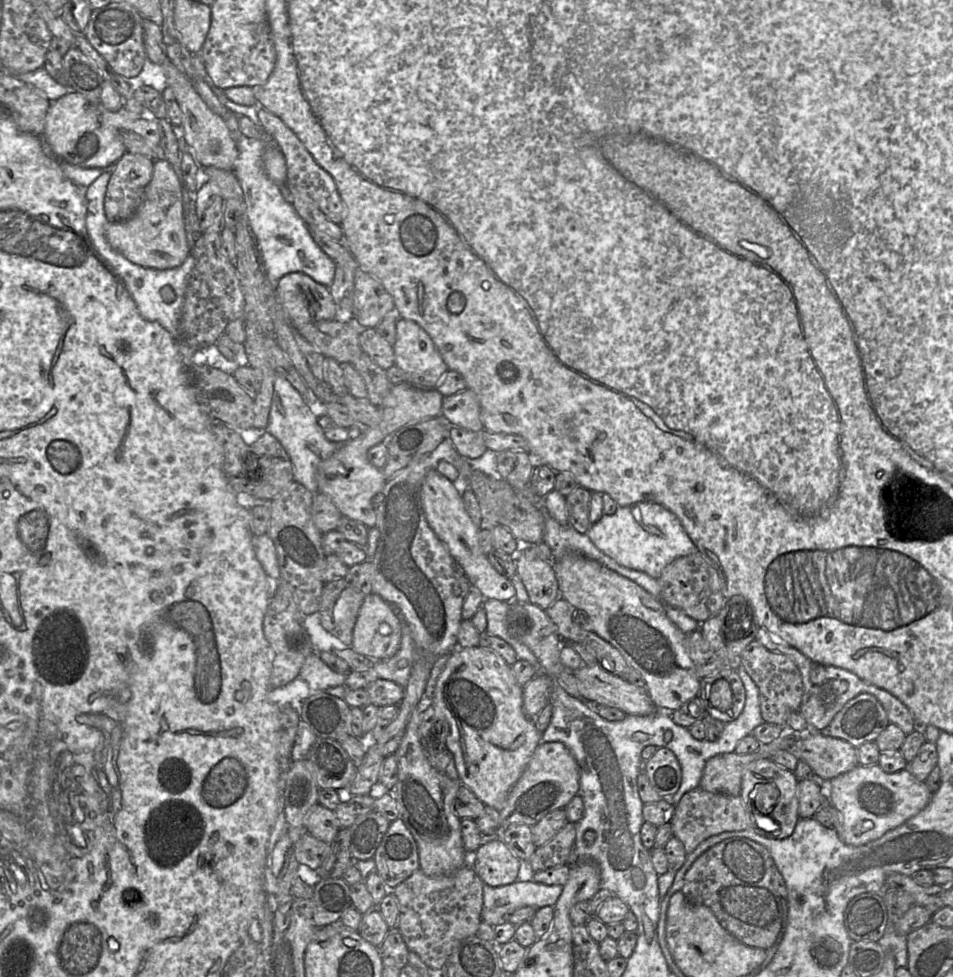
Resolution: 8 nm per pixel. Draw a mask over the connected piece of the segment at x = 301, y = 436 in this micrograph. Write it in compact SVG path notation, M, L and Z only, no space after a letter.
M276 375L266 431L275 437L287 452L293 465L294 481L302 484L313 494L318 492L319 463L344 444L331 442L326 438L324 430L318 424L320 413L286 378Z

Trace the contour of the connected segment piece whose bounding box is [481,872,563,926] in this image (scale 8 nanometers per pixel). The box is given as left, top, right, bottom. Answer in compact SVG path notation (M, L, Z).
M529 872L517 881L499 887L492 887L483 883L482 921L496 926L504 921L504 917L526 906L536 909L545 906L553 907L560 895L563 886L546 885L535 882Z

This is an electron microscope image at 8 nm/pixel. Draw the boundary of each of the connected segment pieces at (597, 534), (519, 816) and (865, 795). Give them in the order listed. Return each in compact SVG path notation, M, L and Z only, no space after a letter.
M654 502L619 506L614 514L604 514L592 524L586 534L601 552L621 566L642 571L655 579L676 558L698 551L678 517Z
M541 742L499 810L501 830L513 824L535 825L550 812L564 808L579 790L579 766L562 742Z
M874 764L871 766L862 766L862 765L857 765L853 769L849 770L846 773L843 773L829 782L822 782L827 784L827 798L832 804L842 815L842 824L843 824L843 835L842 835L842 841L848 845L852 846L861 846L865 845L868 842L871 842L873 840L876 840L883 836L886 832L889 830L892 830L900 825L902 825L904 822L906 822L908 819L911 817L917 815L920 811L922 811L930 802L931 797L933 793L929 790L925 782L919 781L912 773L911 771L907 768L900 770L895 773L886 773L882 770L882 768L878 764Z

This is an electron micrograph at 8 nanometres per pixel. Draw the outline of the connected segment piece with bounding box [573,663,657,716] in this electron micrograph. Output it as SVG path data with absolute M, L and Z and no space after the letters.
M598 663L583 664L573 673L583 701L590 706L615 707L626 715L639 716L650 715L657 710L645 688L604 670Z

